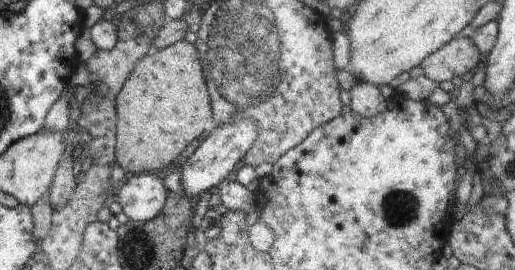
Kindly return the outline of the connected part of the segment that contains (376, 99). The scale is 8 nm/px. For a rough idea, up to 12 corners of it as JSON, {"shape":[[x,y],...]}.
{"shape":[[365,81],[349,87],[351,110],[371,118],[387,100],[380,88]]}

